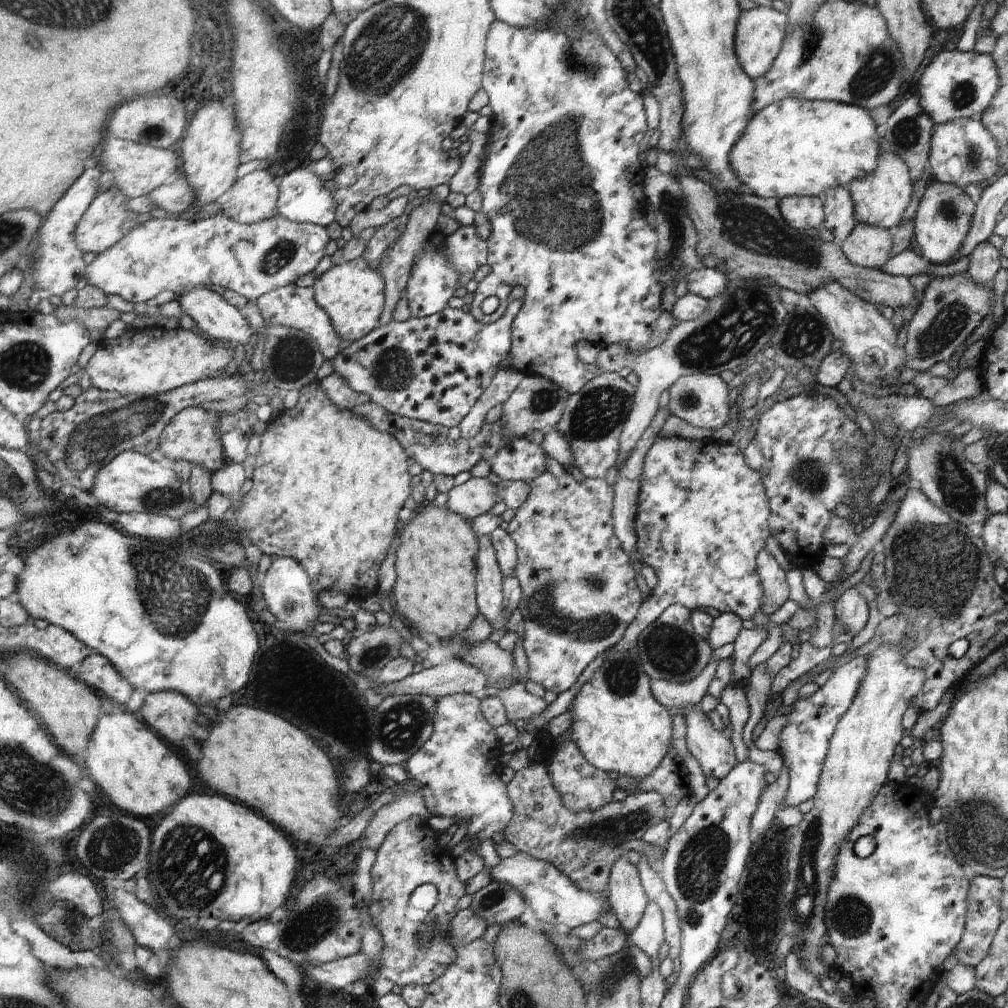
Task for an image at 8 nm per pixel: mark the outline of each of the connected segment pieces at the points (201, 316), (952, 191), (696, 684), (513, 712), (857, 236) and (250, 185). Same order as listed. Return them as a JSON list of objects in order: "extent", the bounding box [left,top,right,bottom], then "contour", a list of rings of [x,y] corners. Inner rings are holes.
[{"extent":[177,286,255,346],"contour":[[[200,286],[200,288],[194,288],[186,294],[182,294],[182,296],[177,296],[177,299],[184,306],[186,314],[190,315],[198,326],[206,332],[206,335],[213,340],[221,340],[225,344],[235,346],[255,341],[255,328],[250,325],[246,312],[234,306],[225,295],[220,295],[208,286]]]},{"extent":[913,179,975,264],"contour":[[[932,179],[913,217],[914,236],[918,250],[931,263],[949,264],[954,261],[968,234],[975,213],[975,202],[962,188]]]},{"extent":[651,659,722,708],"contour":[[[722,659],[710,661],[698,676],[688,684],[672,684],[668,680],[651,679],[654,696],[664,705],[671,708],[698,705],[708,693],[708,687]]]},{"extent":[485,683,549,723],"contour":[[[526,683],[502,691],[489,687],[485,692],[485,698],[502,698],[512,723],[516,720],[534,720],[549,708],[546,700],[528,692]]]},{"extent":[840,223,892,269],"contour":[[[857,223],[840,247],[852,264],[868,269],[882,268],[892,250],[891,230]]]},{"extent":[222,168,281,224],"contour":[[[267,168],[238,179],[237,184],[233,186],[229,201],[222,206],[223,214],[246,224],[258,224],[280,216],[278,204],[281,201],[281,185],[278,186],[274,179],[275,177],[268,172]]]}]

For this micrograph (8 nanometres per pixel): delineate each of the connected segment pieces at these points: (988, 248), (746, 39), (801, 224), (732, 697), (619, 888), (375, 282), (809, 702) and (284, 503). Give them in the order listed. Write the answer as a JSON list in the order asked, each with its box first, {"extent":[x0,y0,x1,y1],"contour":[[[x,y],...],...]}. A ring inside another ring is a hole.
[{"extent":[968,240,1002,290],"contour":[[[989,240],[980,242],[970,254],[968,276],[974,284],[990,290],[993,286],[992,280],[1000,270],[1000,256],[1002,250],[998,250]]]},{"extent":[738,6,788,80],"contour":[[[756,6],[750,10],[742,10],[742,22],[738,24],[738,62],[746,66],[746,74],[758,80],[762,78],[778,56],[778,50],[784,42],[788,18],[786,14],[769,7]]]},{"extent":[779,196,825,230],"contour":[[[790,196],[779,199],[782,218],[798,230],[817,230],[825,219],[823,201],[816,196]]]},{"extent":[720,682,750,763],"contour":[[[730,682],[728,686],[724,688],[724,692],[722,692],[722,696],[720,696],[720,702],[728,708],[730,720],[728,734],[734,745],[736,760],[741,763],[746,760],[748,755],[748,749],[742,741],[742,728],[744,728],[750,716],[750,708],[745,691],[742,690],[742,687],[738,688],[733,682]]]},{"extent":[608,855,651,934],"contour":[[[626,855],[614,864],[610,874],[608,903],[631,934],[638,930],[651,898],[635,864]]]},{"extent":[314,256,387,342],"contour":[[[362,256],[345,261],[324,273],[314,285],[316,300],[330,314],[343,340],[356,342],[372,334],[379,326],[387,303],[387,280]]]},{"extent":[778,656,868,808],"contour":[[[860,656],[836,667],[832,678],[816,690],[808,698],[798,697],[794,703],[794,710],[788,714],[788,722],[780,732],[778,754],[783,758],[783,764],[788,766],[789,786],[784,794],[780,808],[784,806],[798,806],[806,800],[815,797],[819,776],[822,772],[826,753],[829,749],[830,738],[836,730],[836,725],[846,714],[854,696],[858,694],[858,686],[866,676],[866,662],[868,658]]]},{"extent":[235,382,412,602],"contour":[[[314,382],[301,391],[299,403],[294,409],[288,409],[280,418],[270,419],[268,430],[261,438],[262,446],[257,454],[257,468],[253,476],[253,488],[248,493],[244,504],[239,504],[240,510],[235,516],[240,520],[240,526],[249,542],[256,545],[264,554],[279,557],[298,559],[305,566],[312,578],[314,590],[338,590],[345,593],[350,599],[362,602],[372,595],[376,595],[380,588],[380,568],[382,562],[388,558],[394,538],[398,536],[400,528],[400,512],[412,496],[412,474],[410,474],[410,457],[408,450],[394,435],[378,430],[368,418],[358,414],[356,410],[342,410],[336,406],[326,391],[322,390],[319,382]]]}]

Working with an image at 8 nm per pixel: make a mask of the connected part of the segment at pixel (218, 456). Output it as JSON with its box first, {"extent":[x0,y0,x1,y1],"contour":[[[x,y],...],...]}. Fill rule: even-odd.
{"extent":[161,406,228,472],"contour":[[[201,406],[183,410],[166,428],[161,438],[161,449],[173,460],[186,460],[195,466],[206,466],[210,472],[222,470],[228,461],[220,427],[222,412],[206,411]]]}

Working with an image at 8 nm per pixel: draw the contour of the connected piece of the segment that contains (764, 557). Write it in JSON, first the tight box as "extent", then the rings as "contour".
{"extent":[757,548,789,614],"contour":[[[762,548],[758,553],[757,566],[761,572],[762,590],[764,590],[761,609],[766,614],[785,609],[789,596],[786,573],[766,548]]]}

